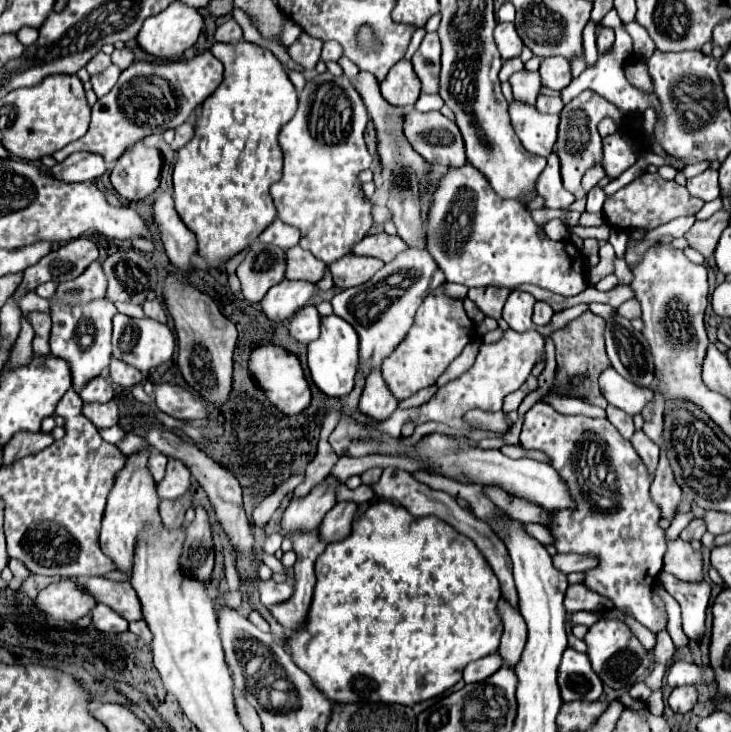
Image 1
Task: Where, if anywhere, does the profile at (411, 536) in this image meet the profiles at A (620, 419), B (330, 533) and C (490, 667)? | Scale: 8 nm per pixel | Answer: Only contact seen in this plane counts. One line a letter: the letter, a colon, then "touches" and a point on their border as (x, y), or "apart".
A: apart
B: touches (347, 535)
C: touches (476, 659)

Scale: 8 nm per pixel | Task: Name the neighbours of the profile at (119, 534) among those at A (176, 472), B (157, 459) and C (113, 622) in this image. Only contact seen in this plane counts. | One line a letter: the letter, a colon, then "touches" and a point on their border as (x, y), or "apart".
A: touches (156, 491)
B: touches (149, 469)
C: apart

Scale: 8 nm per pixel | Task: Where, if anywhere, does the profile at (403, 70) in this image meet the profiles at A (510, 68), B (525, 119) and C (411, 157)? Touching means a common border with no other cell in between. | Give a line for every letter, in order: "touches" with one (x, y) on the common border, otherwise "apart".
A: apart
B: apart
C: touches (386, 100)

